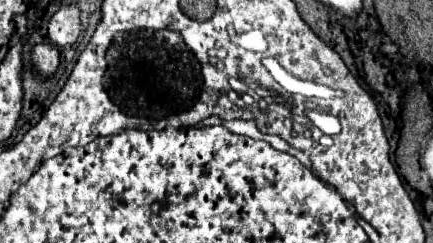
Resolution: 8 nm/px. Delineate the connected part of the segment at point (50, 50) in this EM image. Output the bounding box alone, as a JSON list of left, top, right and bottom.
[32,44,60,76]

